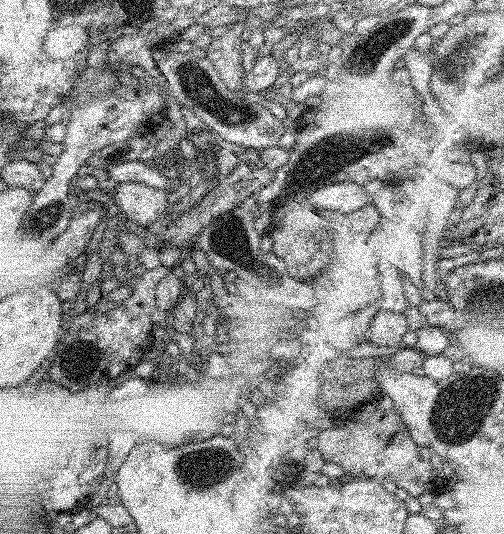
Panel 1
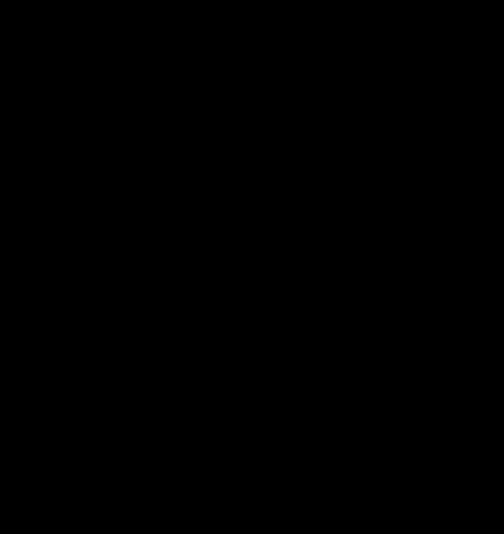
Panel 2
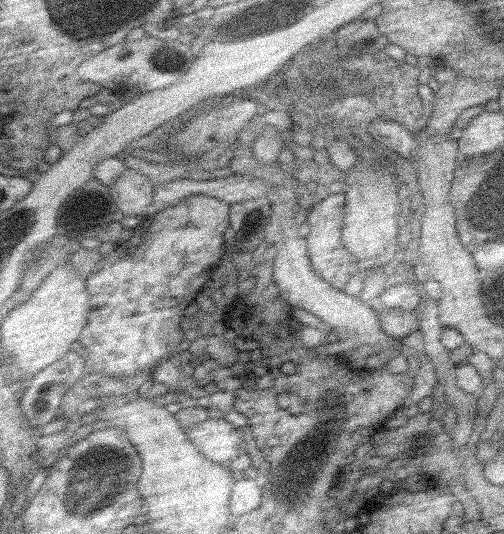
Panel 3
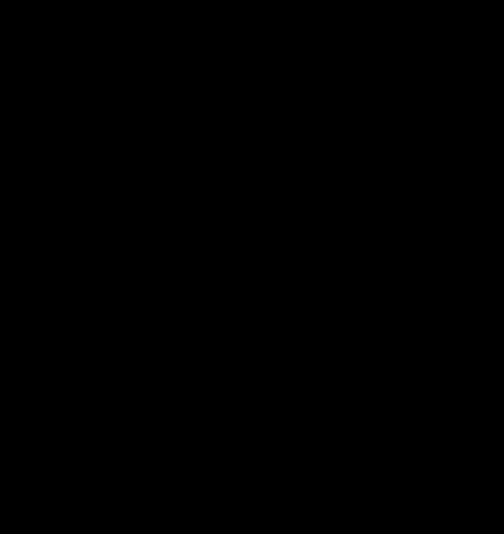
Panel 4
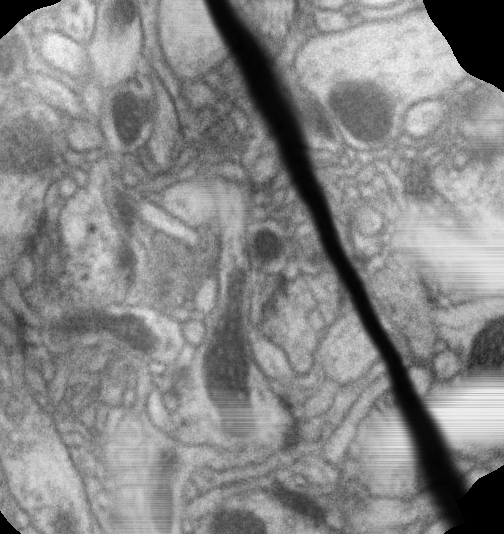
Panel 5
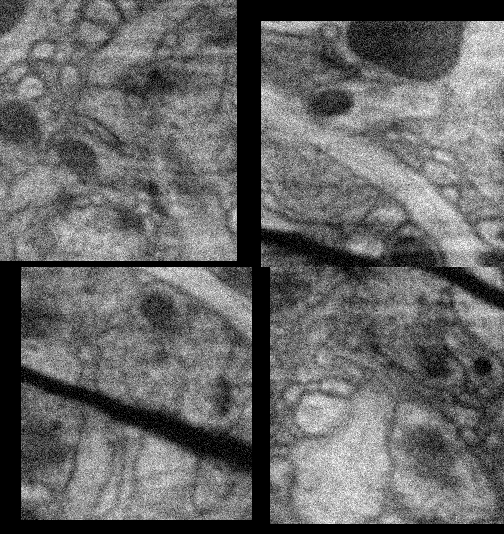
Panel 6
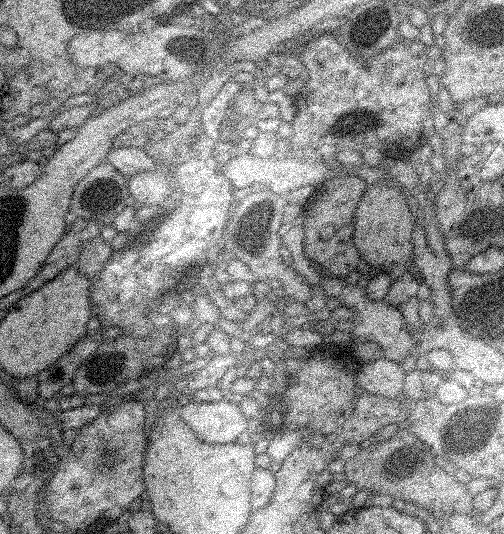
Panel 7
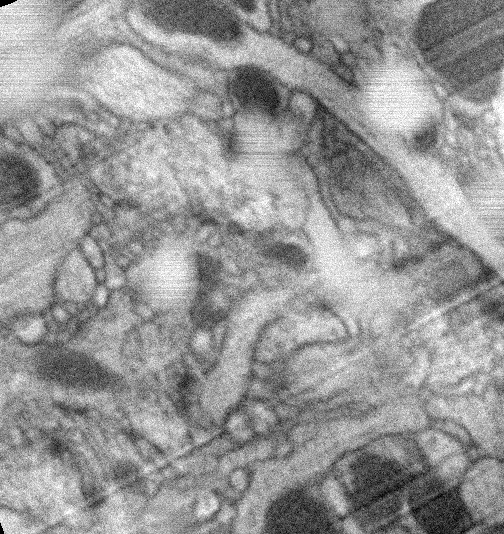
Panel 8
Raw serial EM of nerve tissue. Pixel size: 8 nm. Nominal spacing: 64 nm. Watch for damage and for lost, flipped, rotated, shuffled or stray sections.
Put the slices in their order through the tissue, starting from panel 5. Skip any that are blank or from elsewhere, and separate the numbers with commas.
5, 1, 7, 6, 8, 3

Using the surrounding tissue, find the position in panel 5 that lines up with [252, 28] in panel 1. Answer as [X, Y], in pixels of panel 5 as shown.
[68, 404]

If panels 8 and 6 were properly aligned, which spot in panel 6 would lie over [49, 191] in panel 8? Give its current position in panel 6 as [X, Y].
[406, 416]

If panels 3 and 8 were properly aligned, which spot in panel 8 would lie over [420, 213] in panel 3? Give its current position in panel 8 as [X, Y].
[351, 414]

